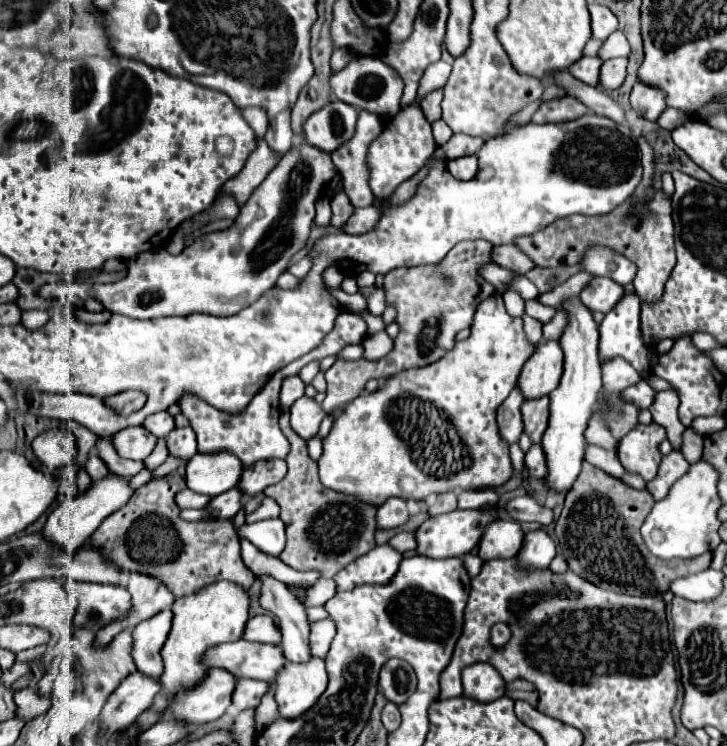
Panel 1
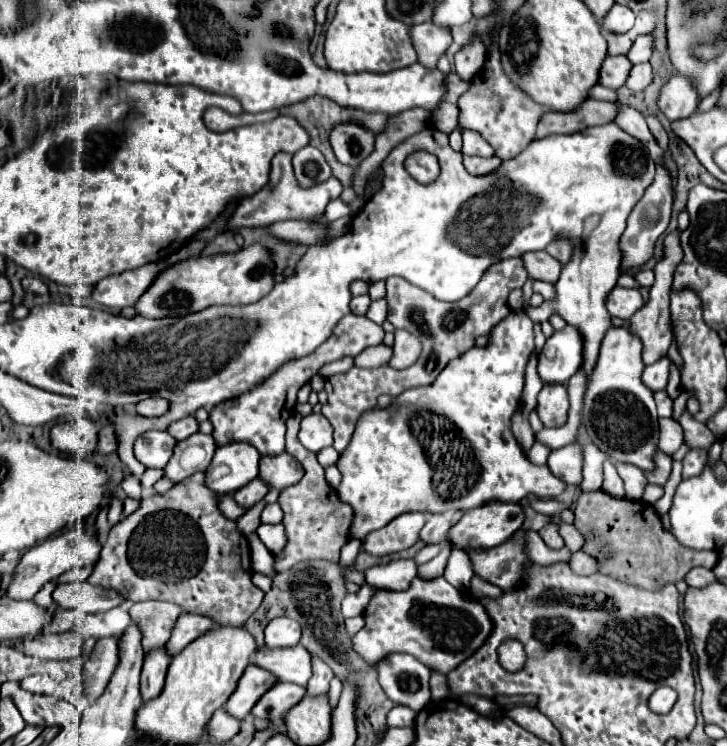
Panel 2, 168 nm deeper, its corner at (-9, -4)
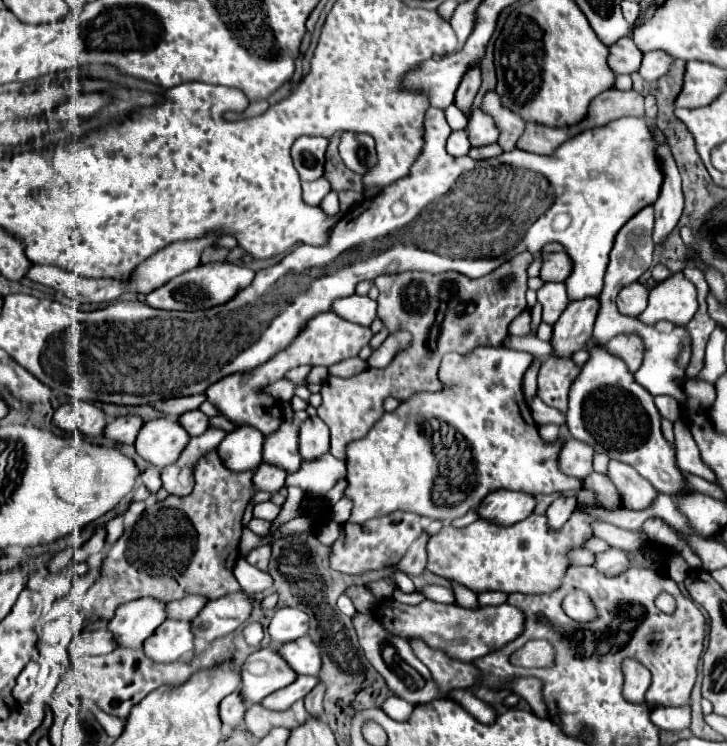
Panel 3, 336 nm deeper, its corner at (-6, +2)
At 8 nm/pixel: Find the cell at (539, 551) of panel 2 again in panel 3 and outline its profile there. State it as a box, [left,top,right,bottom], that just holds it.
[568,550,594,566]

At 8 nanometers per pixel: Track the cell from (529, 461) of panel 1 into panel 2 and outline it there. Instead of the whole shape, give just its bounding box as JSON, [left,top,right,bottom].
[547,442,583,486]

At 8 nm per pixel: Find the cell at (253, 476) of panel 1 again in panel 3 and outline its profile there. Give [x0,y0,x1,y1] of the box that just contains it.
[262,422,302,474]

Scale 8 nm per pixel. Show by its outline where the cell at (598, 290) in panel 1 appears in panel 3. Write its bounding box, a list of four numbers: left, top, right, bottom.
[616,282,648,316]

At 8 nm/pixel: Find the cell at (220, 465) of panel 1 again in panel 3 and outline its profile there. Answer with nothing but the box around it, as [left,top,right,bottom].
[218,426,264,472]

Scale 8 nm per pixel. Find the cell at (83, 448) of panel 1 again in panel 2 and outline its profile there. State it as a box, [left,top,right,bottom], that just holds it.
[99,426,117,454]

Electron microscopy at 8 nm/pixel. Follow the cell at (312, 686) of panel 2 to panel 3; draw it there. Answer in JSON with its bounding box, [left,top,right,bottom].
[304,682,326,716]

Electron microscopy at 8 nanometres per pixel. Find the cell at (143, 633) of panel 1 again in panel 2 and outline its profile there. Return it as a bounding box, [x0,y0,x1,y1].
[165,614,217,654]

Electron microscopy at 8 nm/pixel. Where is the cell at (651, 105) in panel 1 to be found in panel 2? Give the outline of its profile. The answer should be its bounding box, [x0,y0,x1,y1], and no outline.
[659,74,701,122]

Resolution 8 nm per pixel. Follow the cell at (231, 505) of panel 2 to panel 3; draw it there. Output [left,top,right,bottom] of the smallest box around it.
[254,502,280,520]

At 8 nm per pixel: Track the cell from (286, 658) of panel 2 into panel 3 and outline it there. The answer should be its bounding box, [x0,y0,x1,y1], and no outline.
[278,636,320,676]

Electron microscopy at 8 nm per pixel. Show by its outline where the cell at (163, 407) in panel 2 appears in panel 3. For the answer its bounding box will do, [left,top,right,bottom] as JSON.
[154,394,206,418]

